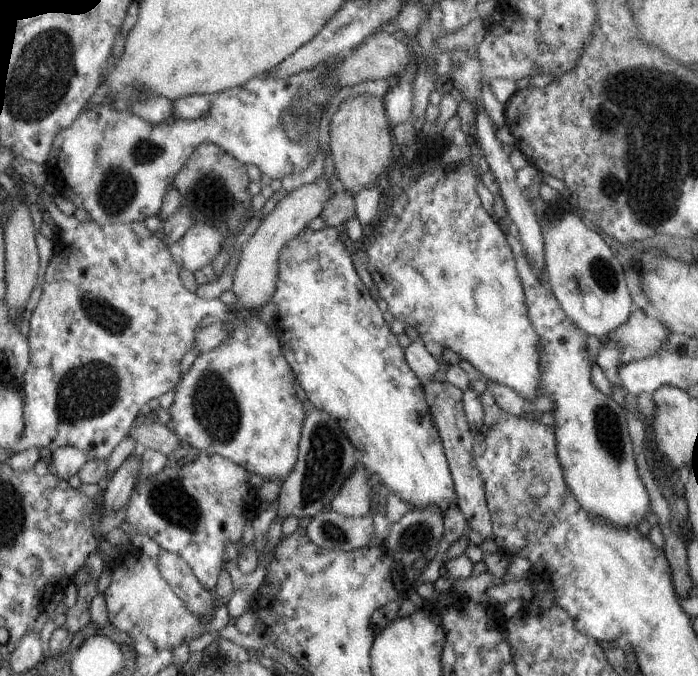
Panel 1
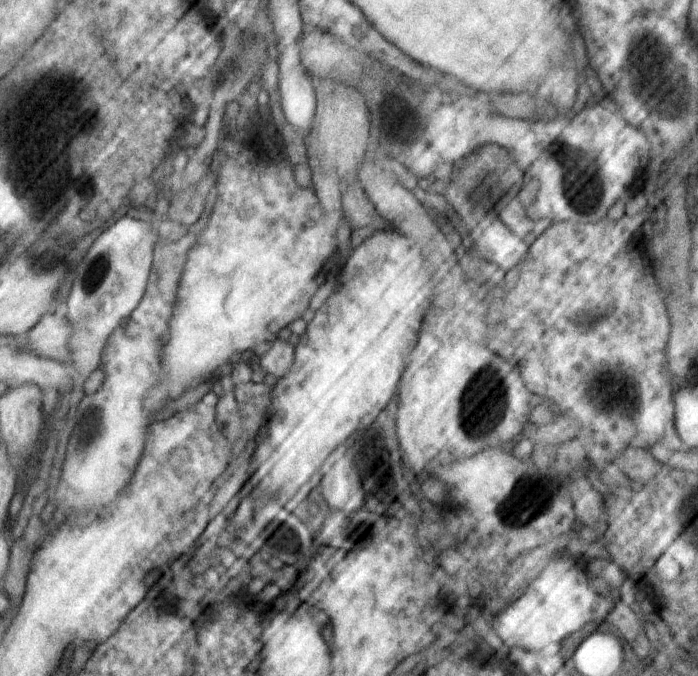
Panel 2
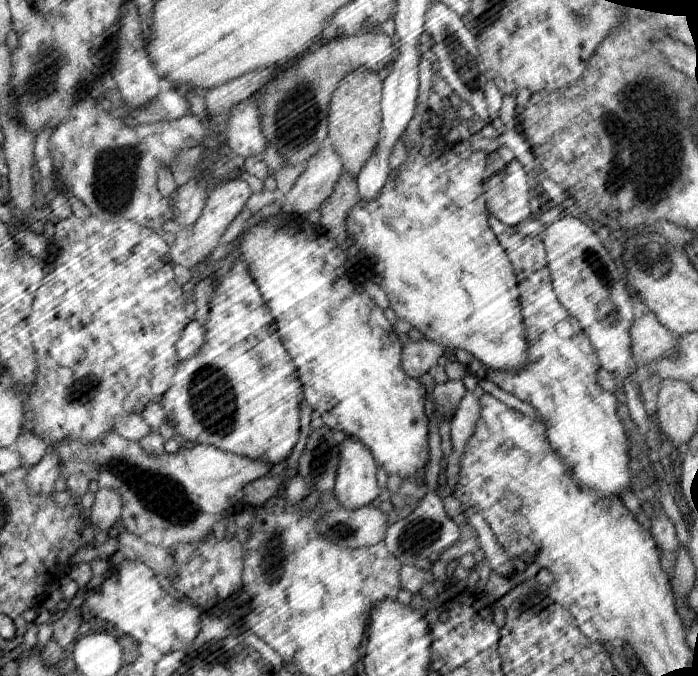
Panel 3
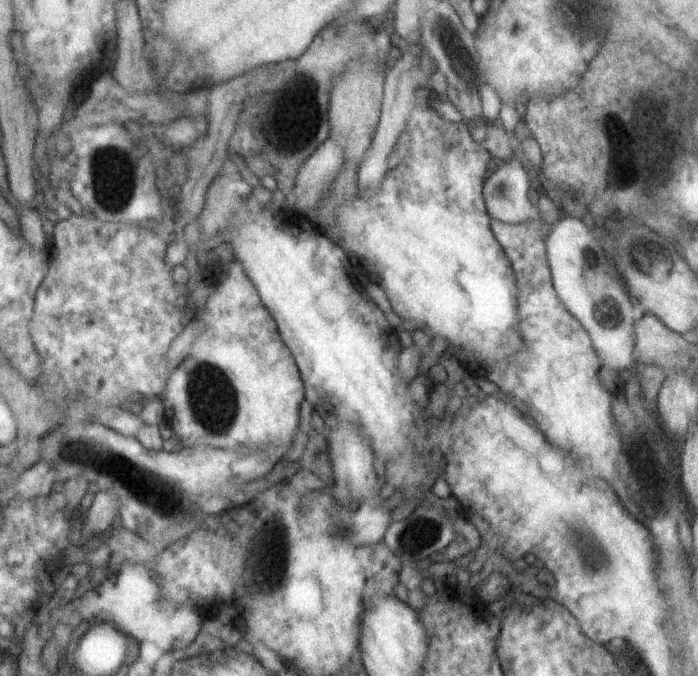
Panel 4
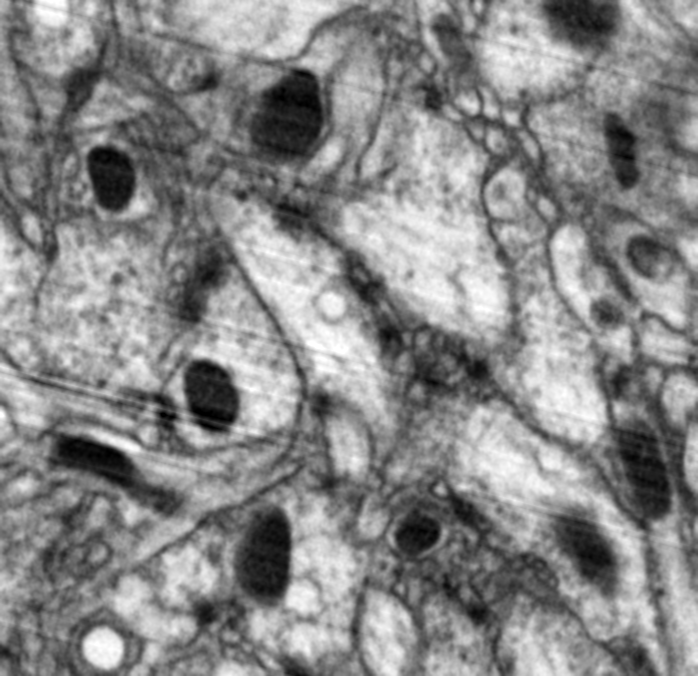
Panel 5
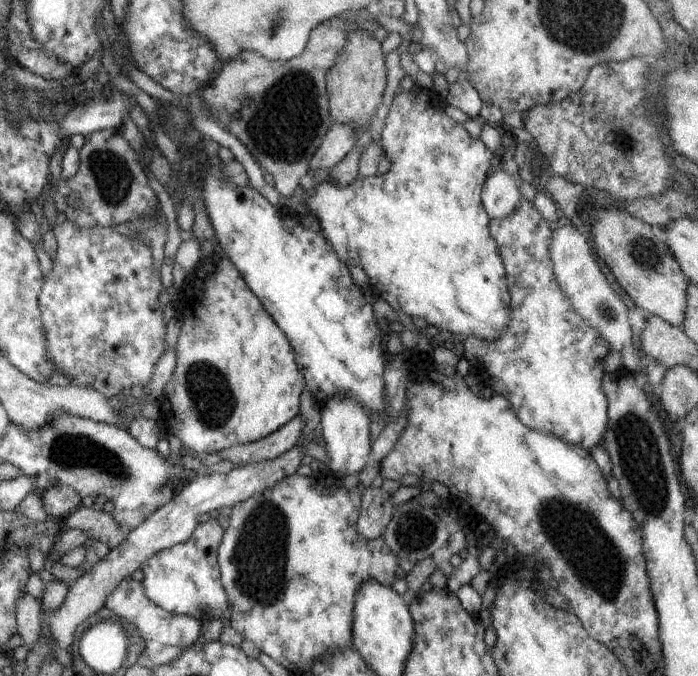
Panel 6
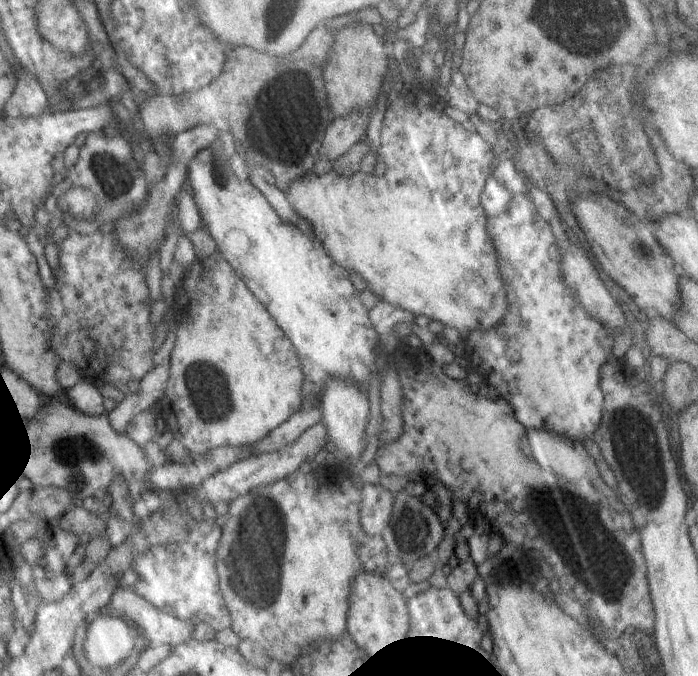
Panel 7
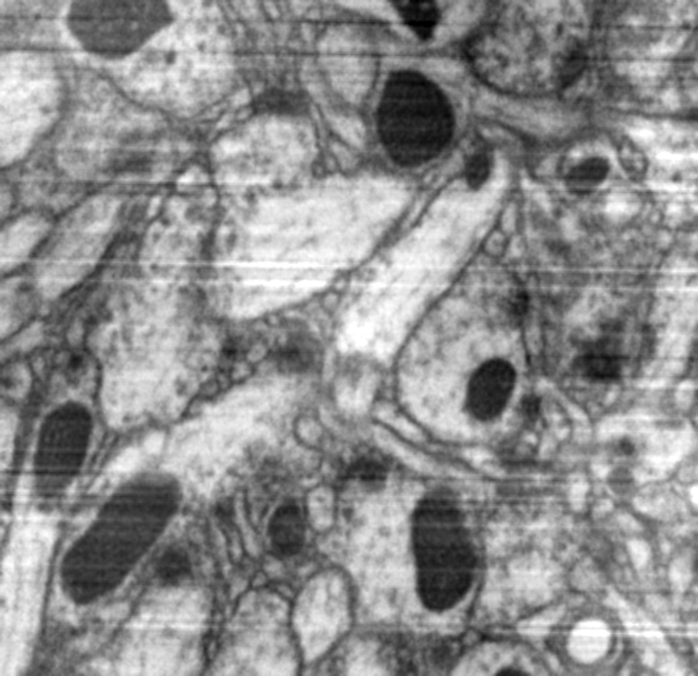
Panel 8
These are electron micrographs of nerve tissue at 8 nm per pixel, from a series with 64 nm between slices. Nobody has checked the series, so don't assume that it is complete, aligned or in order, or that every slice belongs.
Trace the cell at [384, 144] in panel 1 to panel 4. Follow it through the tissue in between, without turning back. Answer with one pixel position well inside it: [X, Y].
[356, 96]

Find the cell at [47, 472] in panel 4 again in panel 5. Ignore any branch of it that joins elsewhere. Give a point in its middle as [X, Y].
[24, 487]

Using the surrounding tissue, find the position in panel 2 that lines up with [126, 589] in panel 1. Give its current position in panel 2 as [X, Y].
[571, 589]

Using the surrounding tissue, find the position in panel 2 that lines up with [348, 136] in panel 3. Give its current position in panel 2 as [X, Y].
[349, 136]

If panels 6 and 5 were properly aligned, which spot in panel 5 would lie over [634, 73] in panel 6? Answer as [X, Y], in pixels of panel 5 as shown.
[634, 73]

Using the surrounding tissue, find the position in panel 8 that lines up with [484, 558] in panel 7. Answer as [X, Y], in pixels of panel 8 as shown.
[213, 558]

